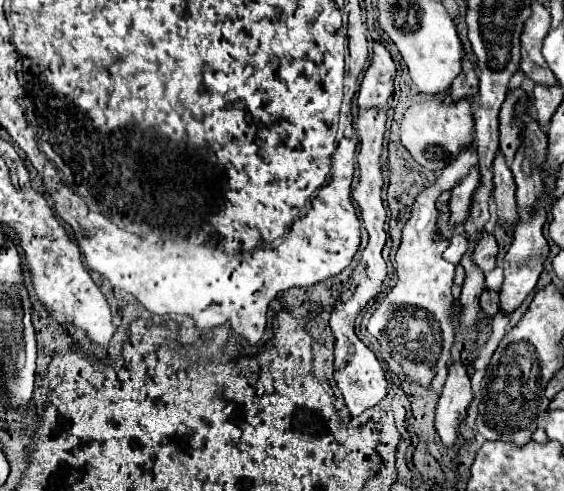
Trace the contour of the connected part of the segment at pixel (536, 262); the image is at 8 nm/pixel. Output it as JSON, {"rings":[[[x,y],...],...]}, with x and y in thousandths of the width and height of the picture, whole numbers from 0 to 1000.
{"rings":[[[961,409],[947,438],[940,438],[936,446],[926,446],[911,470],[911,491],[897,515],[894,527],[894,576],[887,589],[887,633],[894,642],[911,637],[929,613],[933,605],[943,597],[943,589],[950,585],[950,572],[961,556],[961,540],[972,523],[972,491],[961,479],[961,458],[965,458],[965,422],[968,413]]]}

